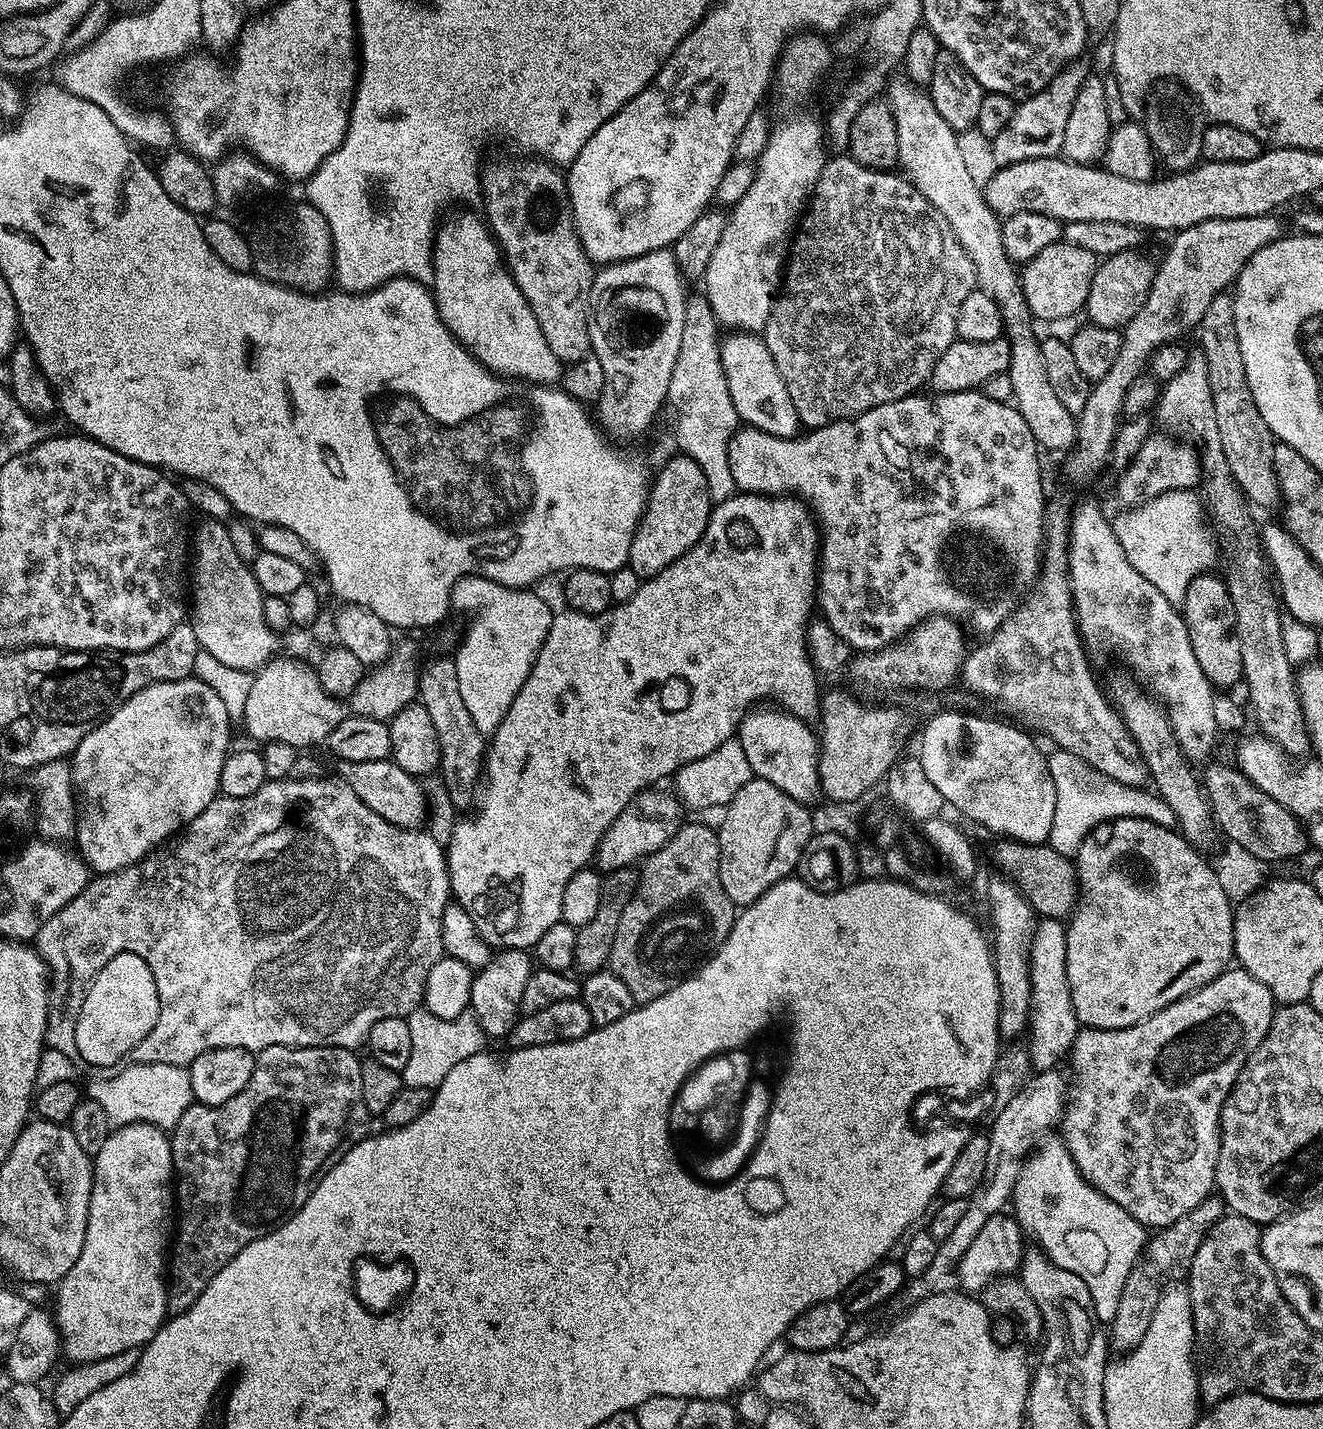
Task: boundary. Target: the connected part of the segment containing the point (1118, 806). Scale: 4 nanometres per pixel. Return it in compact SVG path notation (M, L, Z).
M1056 750L1053 753L1048 756L1050 774L1056 787L1054 826L1050 843L1054 850L1058 850L1064 856L1075 857L1080 843L1086 838L1086 834L1090 834L1090 830L1094 830L1106 820L1116 820L1119 816L1137 816L1155 824L1173 823L1172 811L1159 795L1151 791L1148 793L1144 788L1126 788L1107 776L1093 772L1084 761L1069 752Z

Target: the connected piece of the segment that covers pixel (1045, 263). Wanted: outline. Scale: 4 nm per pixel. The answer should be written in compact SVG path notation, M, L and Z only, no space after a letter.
M1063 242L1054 246L1046 246L1042 254L1023 265L1019 273L1020 284L1024 290L1031 315L1040 320L1064 320L1076 311L1083 309L1088 303L1090 282L1094 278L1094 270L1098 258L1090 250L1082 250L1082 246L1072 246Z

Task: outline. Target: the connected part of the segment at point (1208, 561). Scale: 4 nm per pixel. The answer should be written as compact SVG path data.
M1183 488L1164 492L1145 504L1129 507L1112 520L1112 528L1122 550L1126 550L1126 558L1130 558L1130 566L1134 566L1134 570L1148 579L1171 604L1183 605L1192 579L1215 569L1212 567L1216 564L1216 556L1218 560L1218 540L1206 519L1205 501L1195 491Z

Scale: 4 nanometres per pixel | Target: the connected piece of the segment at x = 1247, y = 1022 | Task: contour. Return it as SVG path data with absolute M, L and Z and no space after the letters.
M1239 966L1229 967L1227 970L1214 977L1209 984L1191 992L1189 996L1175 1000L1170 1006L1158 1010L1150 1018L1138 1022L1129 1028L1118 1030L1102 1030L1101 1028L1081 1027L1076 1034L1076 1041L1072 1043L1070 1061L1072 1060L1072 1076L1068 1089L1068 1099L1064 1106L1064 1115L1060 1118L1058 1135L1063 1140L1066 1150L1070 1150L1070 1158L1078 1166L1078 1170L1086 1178L1088 1184L1098 1189L1110 1202L1118 1202L1122 1210L1143 1224L1145 1229L1159 1230L1178 1222L1194 1206L1198 1206L1203 1200L1213 1195L1216 1183L1216 1163L1218 1162L1218 1150L1220 1149L1220 1111L1231 1094L1234 1082L1242 1070L1244 1063L1254 1054L1258 1042L1266 1038L1270 1030L1272 1015L1276 1013L1277 1003L1273 1000L1270 990L1258 982L1251 974Z

